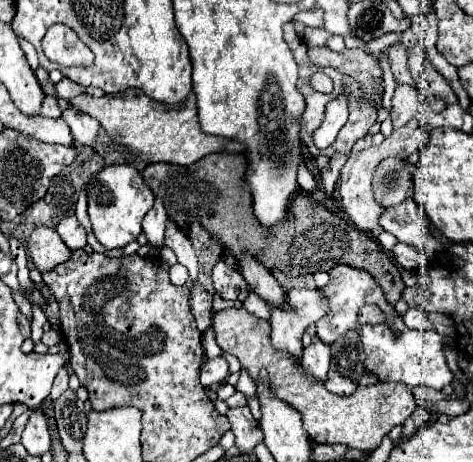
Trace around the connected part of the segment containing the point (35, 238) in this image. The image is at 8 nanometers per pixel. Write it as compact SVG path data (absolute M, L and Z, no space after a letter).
M37 227L31 233L27 247L29 257L39 273L51 271L71 257L71 249L67 249L67 245L59 241L59 233L55 233L55 229L51 227Z

